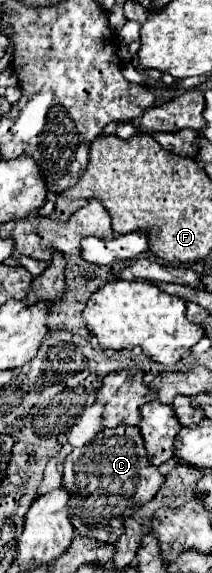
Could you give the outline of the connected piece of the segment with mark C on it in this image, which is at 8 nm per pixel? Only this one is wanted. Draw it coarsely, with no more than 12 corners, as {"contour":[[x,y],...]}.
{"contour":[[134,426],[64,460],[72,526],[116,544],[162,486]]}

